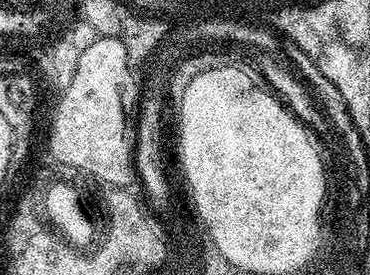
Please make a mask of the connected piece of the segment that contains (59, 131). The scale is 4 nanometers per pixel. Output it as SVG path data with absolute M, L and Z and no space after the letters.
M98 37L85 48L76 72L62 87L62 106L54 127L55 154L63 162L82 166L89 176L98 175L108 182L127 182L131 176L132 131L137 123L135 101L140 83L132 70L128 43L123 41L122 37Z

